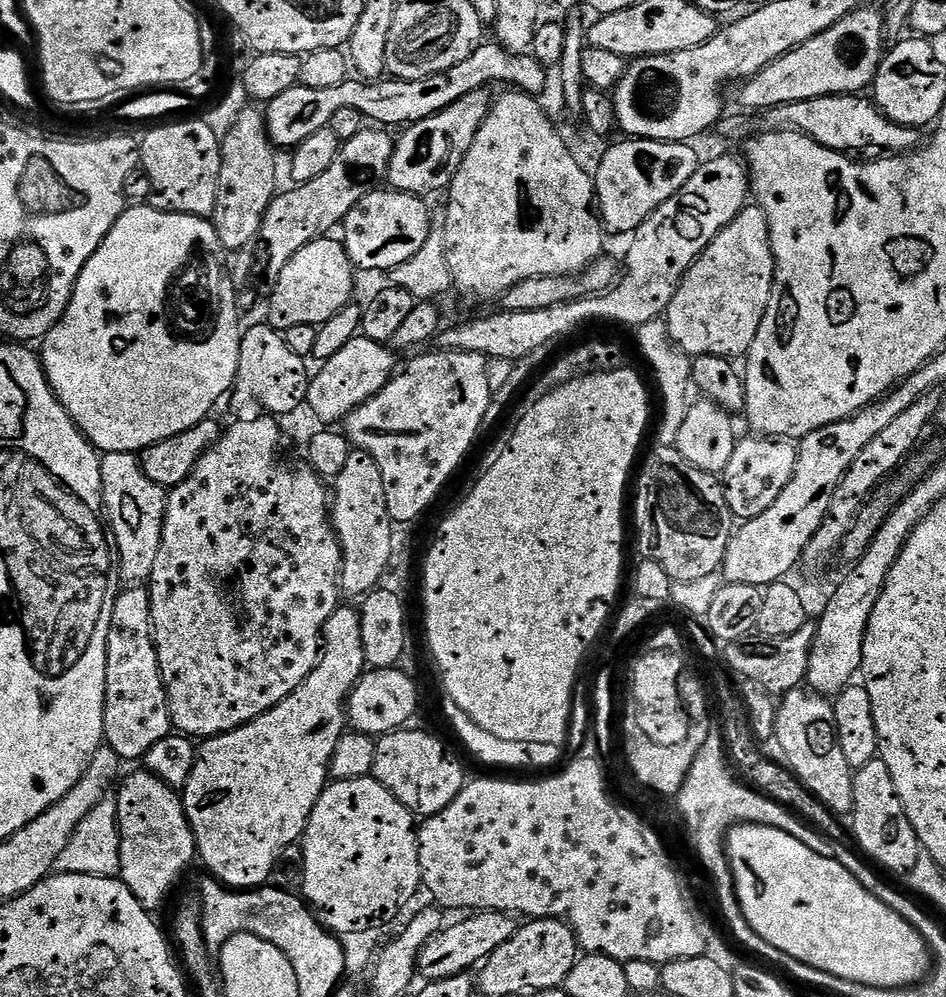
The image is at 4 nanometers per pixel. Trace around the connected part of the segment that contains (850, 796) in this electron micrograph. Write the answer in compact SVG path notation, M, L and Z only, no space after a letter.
M801 686L792 692L786 693L779 701L776 709L776 735L775 743L780 743L784 751L783 759L787 767L795 772L796 777L803 782L809 792L813 792L820 801L837 814L851 813L854 802L854 782L852 781L854 770L846 762L842 754L842 746L838 746L838 730L834 722L833 701L827 695L813 692L807 687Z

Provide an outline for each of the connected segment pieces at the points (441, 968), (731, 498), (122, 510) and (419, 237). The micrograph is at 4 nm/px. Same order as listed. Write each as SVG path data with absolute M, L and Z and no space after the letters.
M472 912L465 916L468 916L465 920L460 920L457 924L449 923L444 931L426 942L418 969L425 981L454 978L472 970L472 967L475 969L490 954L494 954L494 950L498 950L502 942L510 942L518 927L517 917L506 912Z
M748 434L745 440L744 437L737 439L734 455L730 457L730 462L726 462L726 470L722 473L726 502L737 521L743 522L758 518L758 514L763 514L778 499L778 494L782 494L782 490L786 490L786 482L790 482L790 478L794 474L796 450L797 445L793 441L770 436Z
M103 453L100 465L104 510L111 535L116 541L116 555L120 557L120 579L128 586L143 585L151 581L154 558L158 558L162 542L164 511L168 505L166 489L146 478L139 459L133 453Z
M384 191L366 194L366 198L362 198L362 202L358 202L350 214L346 214L342 225L343 246L361 273L391 273L393 268L402 266L402 262L414 258L414 254L422 250L434 227L432 216L421 197L413 196L411 192Z

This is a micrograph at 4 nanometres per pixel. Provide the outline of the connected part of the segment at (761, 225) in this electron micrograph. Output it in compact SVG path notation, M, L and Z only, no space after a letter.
M745 206L702 250L702 254L686 270L674 298L666 313L666 323L676 347L689 357L727 356L743 357L750 350L754 338L758 334L758 326L762 326L762 318L770 306L772 287L776 281L776 259L772 253L770 230L766 222L766 214L758 206Z

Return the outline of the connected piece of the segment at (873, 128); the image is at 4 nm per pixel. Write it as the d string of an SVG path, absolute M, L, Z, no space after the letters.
M860 94L819 96L818 98L810 98L802 102L790 102L782 106L774 106L767 109L761 115L764 117L761 118L761 125L759 127L764 130L791 130L793 132L801 132L810 138L814 138L814 142L818 142L822 146L845 154L851 153L853 151L851 148L881 148L884 151L881 153L884 154L907 154L921 143L921 133L917 129L907 128L890 118L886 118L871 99L863 100L864 98Z

